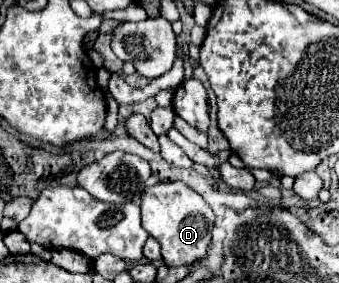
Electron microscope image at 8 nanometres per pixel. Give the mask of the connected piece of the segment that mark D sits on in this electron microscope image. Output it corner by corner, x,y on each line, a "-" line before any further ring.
171,181
147,187
141,195
141,215
145,231
161,243
161,255
165,265
189,265
205,257
215,225
215,215
205,199
193,193
193,189
189,189
185,183

